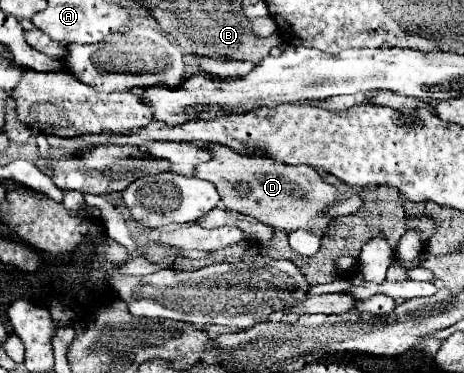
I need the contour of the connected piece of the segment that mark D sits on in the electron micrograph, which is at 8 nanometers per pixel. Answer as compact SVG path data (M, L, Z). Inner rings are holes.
M211 145L213 159L195 169L195 177L211 181L217 187L217 193L229 211L249 215L273 229L285 233L305 229L309 233L327 235L333 225L333 217L327 217L325 211L337 201L339 193L333 185L323 181L323 177L311 167L291 167L265 155L241 155L225 145Z

